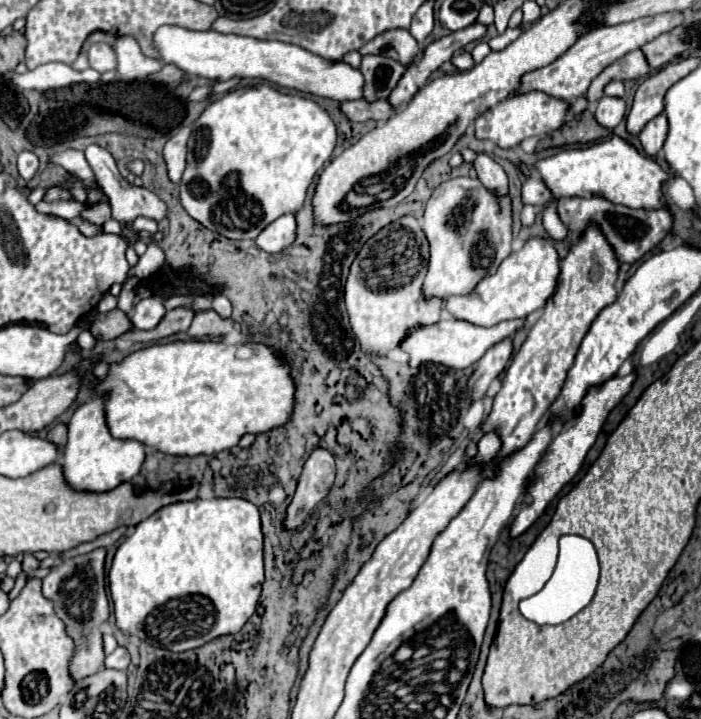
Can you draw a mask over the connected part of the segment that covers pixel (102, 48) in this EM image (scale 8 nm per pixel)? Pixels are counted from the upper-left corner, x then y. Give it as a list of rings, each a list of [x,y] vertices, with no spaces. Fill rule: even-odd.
[[[99,42],[93,44],[89,50],[89,66],[99,70],[99,72],[107,72],[107,70],[115,70],[117,68],[117,54],[115,54],[115,46]]]

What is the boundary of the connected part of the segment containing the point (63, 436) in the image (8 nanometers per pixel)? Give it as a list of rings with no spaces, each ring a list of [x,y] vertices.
[[[55,424],[55,426],[49,430],[47,438],[49,438],[51,442],[55,442],[57,446],[63,448],[63,446],[67,444],[67,424]]]

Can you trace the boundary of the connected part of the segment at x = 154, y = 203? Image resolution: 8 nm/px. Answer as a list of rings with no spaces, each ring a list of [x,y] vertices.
[[[97,144],[87,146],[87,148],[85,148],[85,158],[87,158],[87,162],[91,164],[91,168],[93,168],[93,172],[95,172],[97,182],[101,184],[103,192],[105,192],[107,198],[109,198],[111,216],[113,216],[115,220],[119,220],[119,222],[129,222],[129,220],[135,220],[137,216],[145,216],[145,218],[153,218],[155,222],[161,222],[163,218],[167,218],[167,204],[165,204],[155,192],[151,192],[151,190],[143,188],[143,186],[129,184],[129,182],[119,174],[119,168],[115,166],[113,156],[111,156],[105,148],[101,148],[101,146],[97,146]]]

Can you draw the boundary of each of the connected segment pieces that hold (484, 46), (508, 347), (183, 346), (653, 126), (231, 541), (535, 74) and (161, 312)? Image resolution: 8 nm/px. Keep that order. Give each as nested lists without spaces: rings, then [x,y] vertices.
[[[479,40],[475,46],[473,46],[473,50],[471,50],[471,56],[473,56],[473,60],[475,60],[475,64],[479,64],[487,54],[491,52],[491,48],[489,48],[489,44],[485,42],[485,40]]]
[[[511,338],[497,342],[495,346],[491,346],[485,352],[485,356],[479,360],[479,368],[469,378],[469,388],[471,388],[473,400],[479,400],[487,392],[489,384],[509,366],[511,356],[513,356],[513,340]]]
[[[175,340],[175,342],[167,342],[167,344],[155,344],[151,348],[143,348],[139,352],[133,352],[131,356],[127,356],[121,364],[111,364],[109,366],[109,376],[103,384],[99,384],[99,392],[109,392],[109,400],[107,400],[107,424],[109,430],[115,438],[131,438],[131,440],[139,440],[145,446],[155,446],[157,450],[165,452],[165,454],[175,454],[175,456],[197,456],[197,454],[219,454],[223,450],[229,450],[233,446],[239,444],[241,436],[245,434],[263,434],[269,432],[273,428],[281,428],[289,422],[291,414],[293,414],[293,406],[295,406],[295,380],[291,374],[291,366],[287,362],[287,358],[275,350],[273,346],[267,344],[253,344],[253,342],[243,342],[243,344],[225,344],[219,340]]]
[[[661,112],[653,120],[649,120],[643,126],[643,130],[639,132],[641,146],[643,146],[645,154],[649,154],[649,156],[657,156],[657,152],[665,144],[665,138],[667,138],[667,116],[665,116],[665,112]]]
[[[197,498],[193,502],[163,506],[147,520],[139,522],[133,534],[123,540],[109,570],[109,590],[117,628],[139,636],[155,648],[165,648],[171,652],[199,648],[217,636],[239,632],[257,608],[261,584],[263,534],[259,510],[243,498]]]
[[[671,12],[671,14],[651,16],[651,18],[639,18],[635,22],[625,22],[625,24],[619,24],[619,26],[603,26],[603,28],[589,30],[565,54],[561,54],[555,62],[551,62],[551,64],[547,64],[547,66],[543,66],[539,70],[531,70],[531,72],[523,74],[517,90],[513,90],[509,96],[519,96],[519,94],[527,94],[527,92],[537,90],[537,92],[545,92],[545,94],[549,94],[553,98],[571,102],[571,100],[585,94],[591,80],[605,66],[613,64],[615,60],[619,60],[627,52],[635,50],[635,48],[641,48],[643,42],[649,42],[651,38],[657,38],[659,34],[673,30],[675,26],[679,26],[681,20],[683,20],[681,12]]]
[[[149,296],[149,298],[143,298],[135,304],[133,314],[131,314],[131,322],[139,330],[151,330],[159,324],[159,320],[165,316],[165,312],[167,310],[165,310],[161,298]]]

